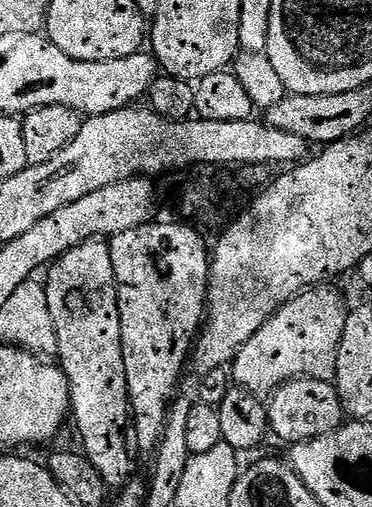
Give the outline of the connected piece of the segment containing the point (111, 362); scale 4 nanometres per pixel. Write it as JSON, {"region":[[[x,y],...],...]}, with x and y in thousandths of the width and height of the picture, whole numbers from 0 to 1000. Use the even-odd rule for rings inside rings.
{"region":[[[250,467],[210,485],[194,487],[185,495],[175,495],[159,511],[137,521],[140,536],[129,542],[129,592],[124,604],[129,621],[140,627],[137,651],[151,653],[151,684],[161,690],[159,722],[167,726],[172,740],[183,746],[183,783],[188,789],[188,819],[199,828],[204,824],[204,842],[215,848],[215,874],[220,893],[247,911],[253,921],[263,925],[263,933],[280,949],[282,963],[323,964],[347,951],[355,933],[355,897],[344,892],[344,874],[349,882],[349,866],[333,860],[333,848],[349,842],[349,789],[344,783],[344,761],[339,759],[339,720],[333,718],[333,698],[328,696],[328,649],[323,647],[323,580],[312,568],[312,540],[301,529],[301,491],[288,477],[272,475],[266,469]]]}

